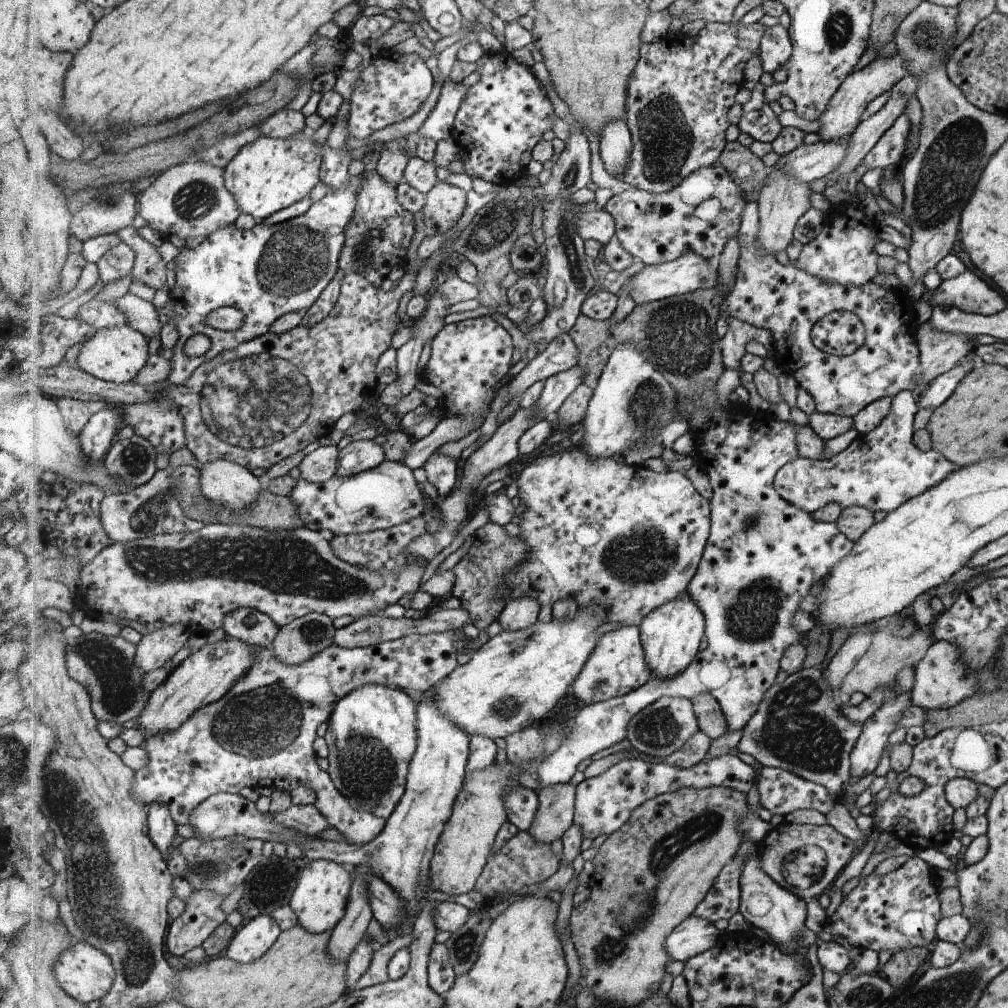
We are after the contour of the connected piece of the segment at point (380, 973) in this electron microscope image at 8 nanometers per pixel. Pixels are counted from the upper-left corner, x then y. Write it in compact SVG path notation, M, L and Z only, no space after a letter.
M411 933L411 936L396 936L386 945L379 946L372 954L368 969L352 986L345 988L345 993L351 993L388 981L388 964L390 960L398 950L409 948L414 938L414 933Z

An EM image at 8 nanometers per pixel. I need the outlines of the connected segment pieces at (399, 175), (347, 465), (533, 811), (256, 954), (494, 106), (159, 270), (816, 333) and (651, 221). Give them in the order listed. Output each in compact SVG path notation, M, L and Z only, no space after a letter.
M406 139L388 142L377 167L378 174L396 188L404 182L404 173L411 160L404 148L404 141Z
M372 441L349 443L340 451L337 477L351 477L379 467L386 460L382 445Z
M519 786L508 793L506 804L510 822L515 824L520 831L529 833L540 808L537 792L531 788Z
M259 915L236 934L226 951L226 956L240 964L251 964L260 960L277 943L282 931L268 915Z
M499 50L485 55L480 62L480 80L469 88L463 100L456 117L455 136L463 140L459 144L463 146L466 172L497 188L526 174L527 166L534 161L533 150L543 141L545 131L553 128L557 116L541 82L511 52Z
M129 226L116 233L122 243L131 246L139 256L136 267L136 279L139 283L148 285L153 289L167 286L167 264L153 244L141 238L137 228Z
M836 311L819 320L812 331L812 342L831 355L854 354L865 345L863 322L853 312Z
M717 162L711 167L698 169L684 183L667 193L651 193L644 189L630 188L617 196L613 195L603 210L617 220L622 246L629 254L640 259L645 266L663 265L679 259L688 251L705 259L716 256L719 258L730 239L740 233L742 213L747 204L742 194L743 190L731 179L721 162Z

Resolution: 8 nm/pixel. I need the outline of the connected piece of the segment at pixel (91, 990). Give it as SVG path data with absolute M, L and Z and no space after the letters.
M90 943L71 945L54 965L54 976L64 992L74 1000L88 1004L94 1000L101 1002L112 991L117 974L112 959L103 950L97 949Z

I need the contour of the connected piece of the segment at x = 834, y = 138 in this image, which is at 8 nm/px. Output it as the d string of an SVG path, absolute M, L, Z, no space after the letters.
M896 53L892 58L876 57L862 70L853 72L846 82L837 90L830 101L825 113L819 118L820 128L817 131L819 141L823 143L837 143L845 138L851 138L860 126L861 116L865 114L867 106L873 99L885 91L889 91L900 79L906 76L902 59Z

